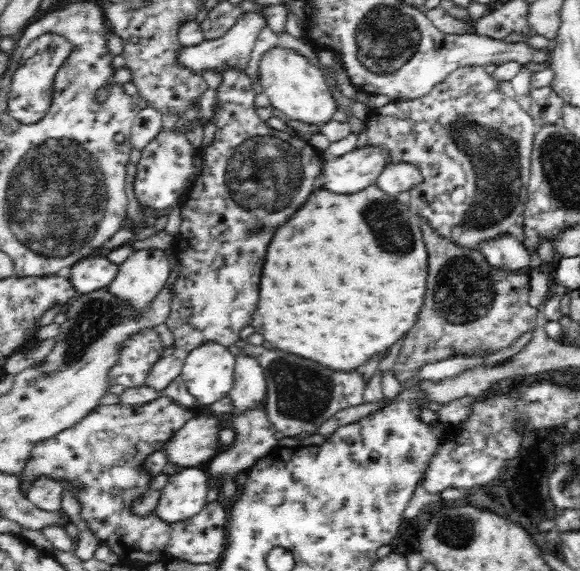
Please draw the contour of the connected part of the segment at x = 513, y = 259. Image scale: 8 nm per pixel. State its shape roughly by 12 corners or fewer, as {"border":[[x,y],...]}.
{"border":[[513,232],[479,244],[490,266],[529,270],[530,255]]}

